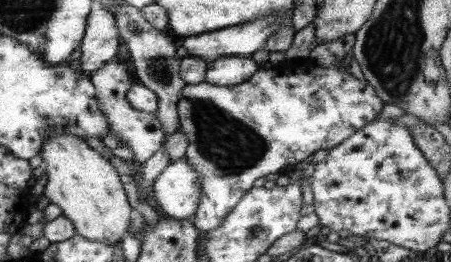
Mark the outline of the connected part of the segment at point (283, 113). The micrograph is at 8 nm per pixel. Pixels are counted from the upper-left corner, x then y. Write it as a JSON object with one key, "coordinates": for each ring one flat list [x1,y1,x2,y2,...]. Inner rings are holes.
{"coordinates":[[336,60,331,67,319,66,308,73,282,70,277,64,267,70,261,67,239,85,185,84,177,102,178,131,185,133,189,140,184,157,200,173,202,181,202,196,198,210,191,217,192,224,206,234,217,229,259,177,285,173,308,160,316,151,339,145,375,120,384,105,373,86,367,80,355,78,343,60]]}

